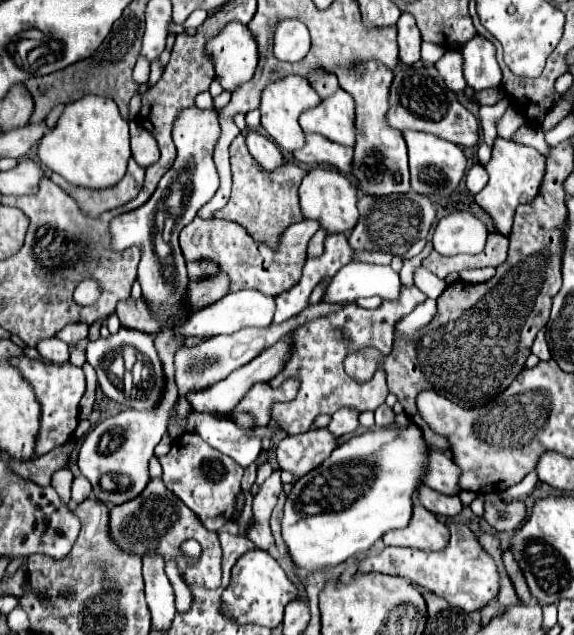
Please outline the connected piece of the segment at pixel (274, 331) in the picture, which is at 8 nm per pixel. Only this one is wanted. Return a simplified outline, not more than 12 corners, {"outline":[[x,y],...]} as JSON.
{"outline":[[346,304],[308,306],[268,328],[244,328],[176,352],[182,396],[224,380],[288,332]]}

